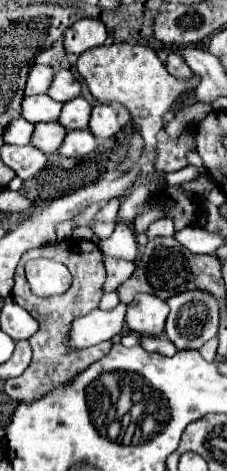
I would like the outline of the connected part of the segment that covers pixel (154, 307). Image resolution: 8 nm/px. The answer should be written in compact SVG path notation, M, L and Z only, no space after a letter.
M137 294L137 298L127 306L125 322L141 336L159 336L165 328L169 306L165 300L153 294Z

